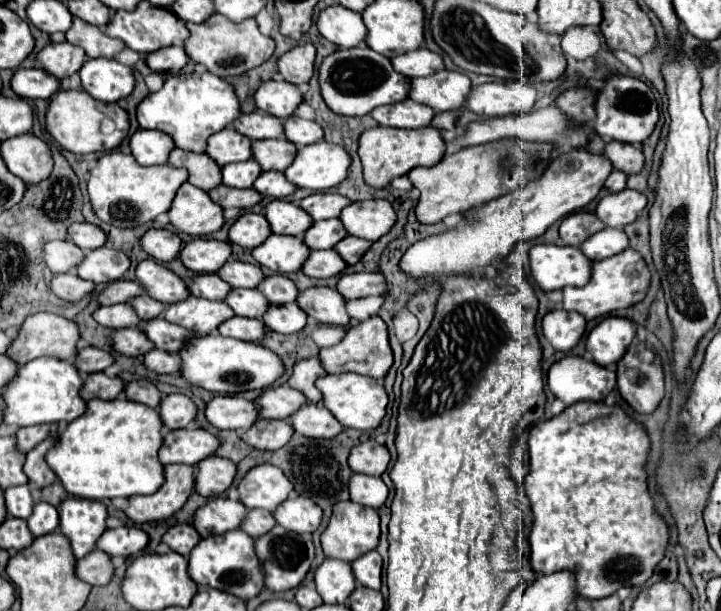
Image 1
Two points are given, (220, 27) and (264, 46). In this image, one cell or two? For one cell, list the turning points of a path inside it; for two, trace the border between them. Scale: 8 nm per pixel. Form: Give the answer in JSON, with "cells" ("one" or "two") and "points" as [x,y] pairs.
{"cells":"one","points":[[241,38]]}

